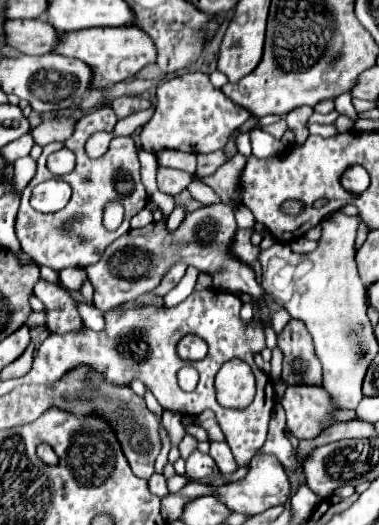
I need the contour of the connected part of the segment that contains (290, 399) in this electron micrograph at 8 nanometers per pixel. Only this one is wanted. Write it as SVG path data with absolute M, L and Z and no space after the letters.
M297 384L289 386L281 404L287 412L287 426L299 440L315 438L319 424L331 416L331 404L327 404L327 392L319 386Z

